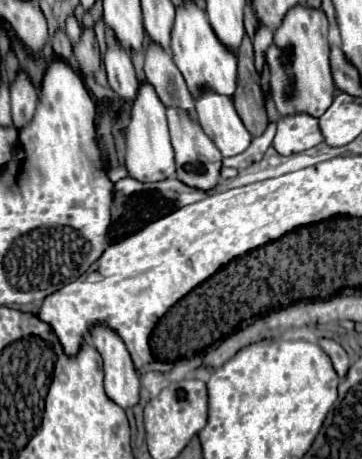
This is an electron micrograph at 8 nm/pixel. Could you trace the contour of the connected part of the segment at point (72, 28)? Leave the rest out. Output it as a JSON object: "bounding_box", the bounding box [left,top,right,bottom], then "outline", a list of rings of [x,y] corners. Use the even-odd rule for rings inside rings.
{"bounding_box":[66,16,82,42],"outline":[[[70,16],[70,18],[66,20],[66,34],[68,34],[70,42],[78,42],[80,36],[82,36],[82,28],[80,28],[80,24],[76,22],[74,16]]]}

